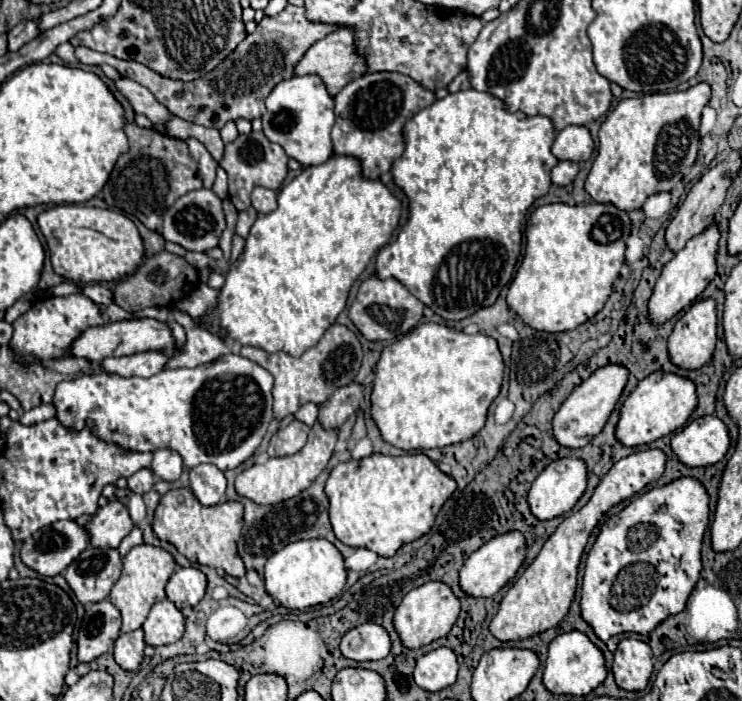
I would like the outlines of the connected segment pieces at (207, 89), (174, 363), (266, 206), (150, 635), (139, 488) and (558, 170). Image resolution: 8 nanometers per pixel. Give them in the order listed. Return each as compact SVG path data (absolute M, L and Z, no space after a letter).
M288 4L278 16L264 18L256 26L256 32L246 36L236 46L236 50L230 56L226 56L212 72L192 82L170 80L152 72L140 62L126 62L116 56L102 54L90 48L76 48L76 58L86 66L100 66L102 62L110 64L122 76L146 86L154 94L154 98L158 98L158 102L162 102L170 110L170 114L186 122L200 124L206 128L222 128L230 120L260 118L264 114L264 98L272 92L272 88L278 82L292 78L292 68L304 56L304 52L314 42L318 42L320 38L324 38L334 30L336 26L308 22L304 18L304 8Z
M174 308L172 314L174 314L174 320L184 326L188 344L182 352L174 352L174 356L168 360L166 368L194 368L200 364L214 362L220 356L226 356L232 352L222 338L218 338L216 334L212 334L204 328L200 330L186 312Z
M256 186L252 190L252 206L260 212L260 214L268 214L276 208L276 192L274 190L268 190L268 188L262 188L262 186Z
M162 600L152 606L142 630L144 642L148 646L172 644L178 642L184 634L184 616L170 600Z
M142 468L142 470L138 470L136 474L132 474L130 478L128 478L128 490L130 492L134 492L134 494L146 494L150 488L154 486L154 476L152 476L152 472L148 470L148 468Z
M558 162L552 168L552 182L558 186L568 186L578 174L578 164L576 162Z

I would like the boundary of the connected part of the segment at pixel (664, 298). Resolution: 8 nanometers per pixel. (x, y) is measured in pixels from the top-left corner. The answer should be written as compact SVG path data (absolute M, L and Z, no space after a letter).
M712 224L700 236L692 238L680 252L676 252L676 256L664 266L660 278L656 280L652 296L648 300L648 318L652 324L660 326L662 322L674 318L682 308L692 304L698 298L698 294L702 294L702 290L712 282L712 278L716 276L714 256L718 248L718 238L720 238L718 228L716 224Z

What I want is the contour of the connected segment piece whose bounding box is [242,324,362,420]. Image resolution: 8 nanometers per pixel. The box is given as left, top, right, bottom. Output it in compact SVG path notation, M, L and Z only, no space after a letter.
M332 324L324 332L320 342L298 358L292 358L284 352L268 354L268 352L252 348L252 346L244 346L242 356L260 364L274 376L274 388L272 388L274 410L272 412L274 412L276 420L282 420L284 416L294 414L302 404L312 402L312 404L320 406L322 402L326 402L326 398L330 398L330 394L334 394L334 390L338 386L350 384L362 362L362 346L360 346L358 338L346 326Z

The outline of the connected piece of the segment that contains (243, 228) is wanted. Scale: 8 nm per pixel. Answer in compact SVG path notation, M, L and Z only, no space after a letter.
M252 206L246 208L244 212L240 212L240 214L238 214L238 222L236 222L236 234L242 236L242 238L246 238L250 226L252 226L254 220L256 220L256 216L258 216L258 212L256 212Z

